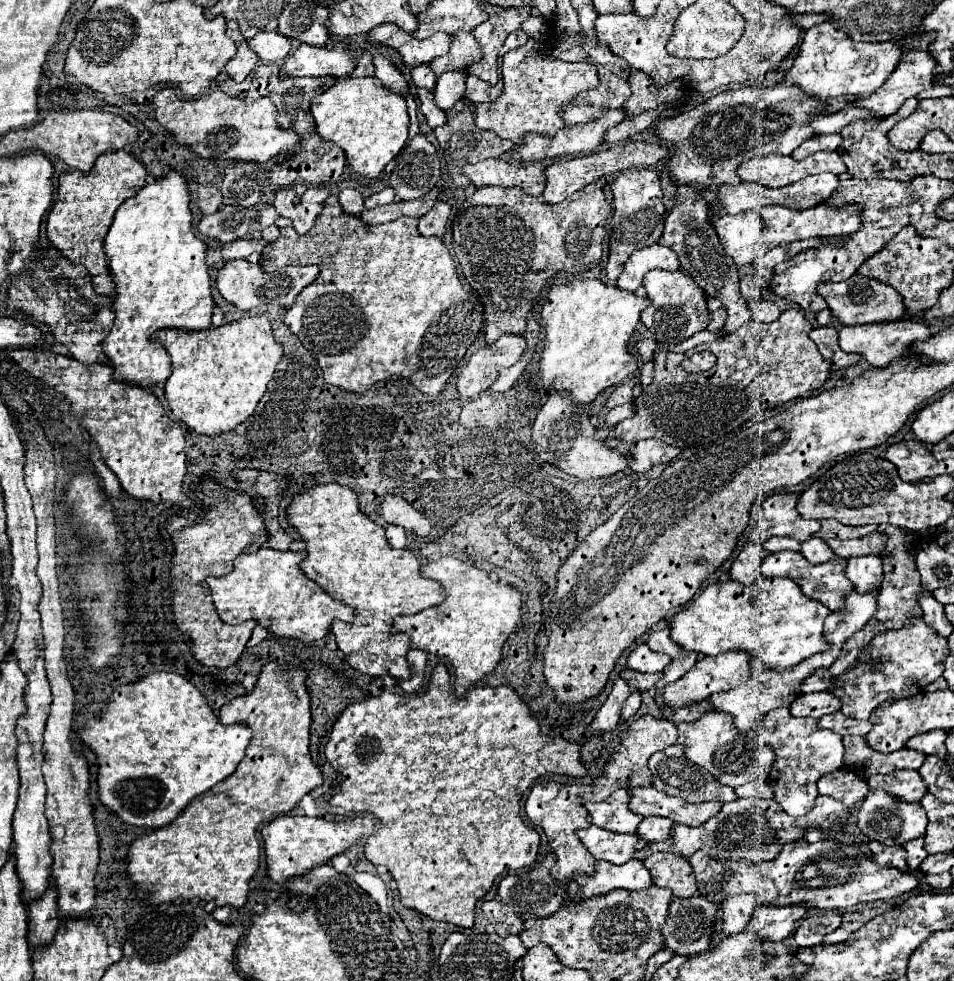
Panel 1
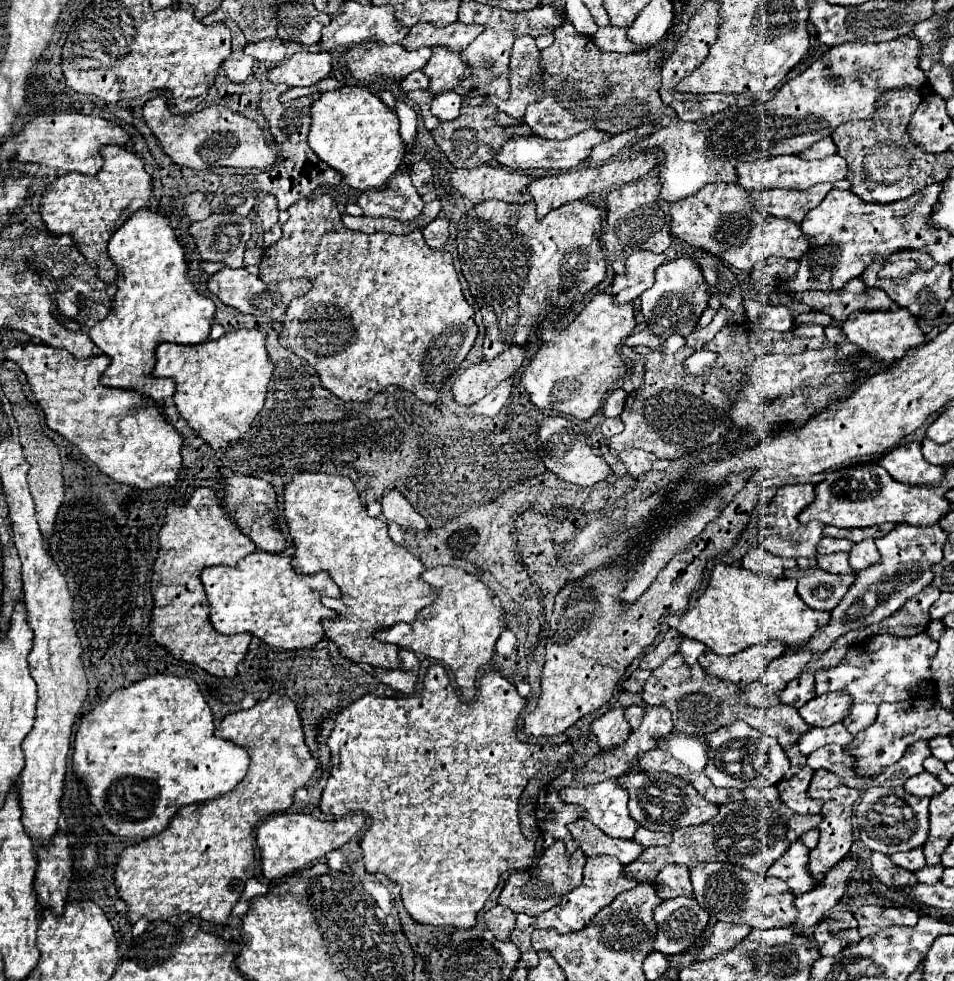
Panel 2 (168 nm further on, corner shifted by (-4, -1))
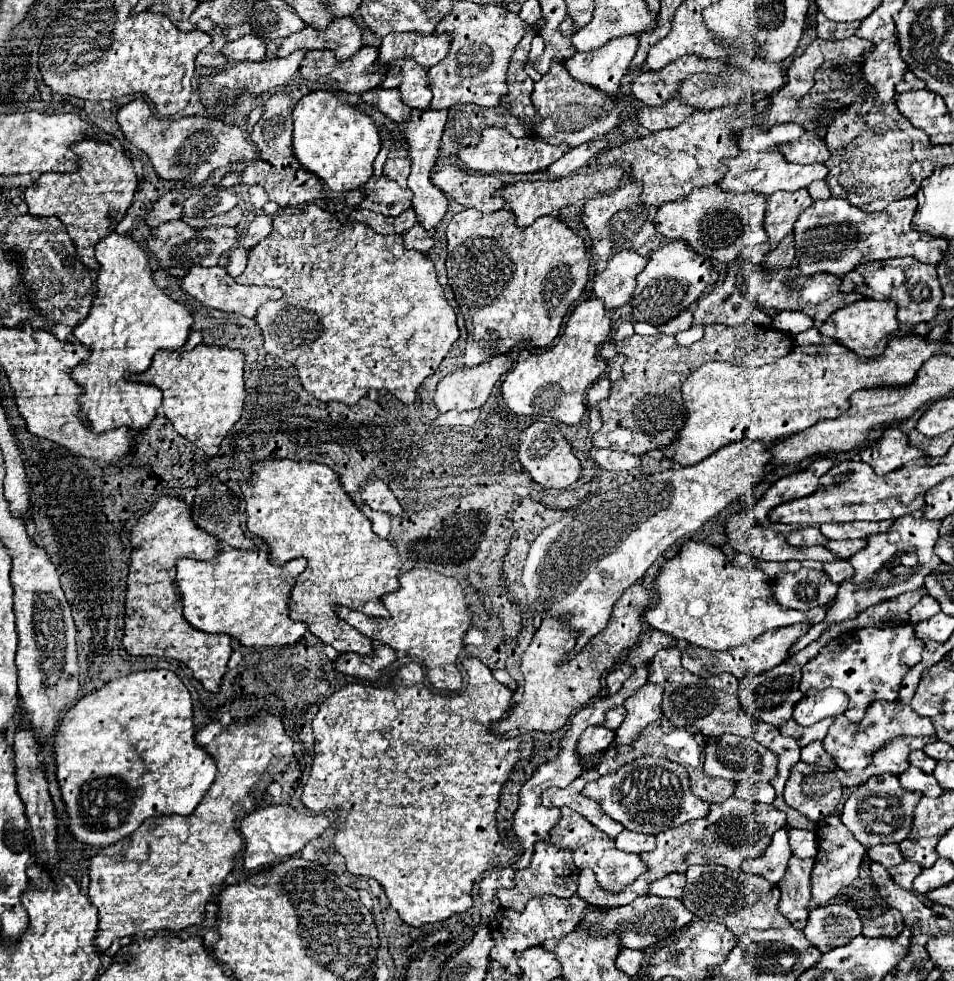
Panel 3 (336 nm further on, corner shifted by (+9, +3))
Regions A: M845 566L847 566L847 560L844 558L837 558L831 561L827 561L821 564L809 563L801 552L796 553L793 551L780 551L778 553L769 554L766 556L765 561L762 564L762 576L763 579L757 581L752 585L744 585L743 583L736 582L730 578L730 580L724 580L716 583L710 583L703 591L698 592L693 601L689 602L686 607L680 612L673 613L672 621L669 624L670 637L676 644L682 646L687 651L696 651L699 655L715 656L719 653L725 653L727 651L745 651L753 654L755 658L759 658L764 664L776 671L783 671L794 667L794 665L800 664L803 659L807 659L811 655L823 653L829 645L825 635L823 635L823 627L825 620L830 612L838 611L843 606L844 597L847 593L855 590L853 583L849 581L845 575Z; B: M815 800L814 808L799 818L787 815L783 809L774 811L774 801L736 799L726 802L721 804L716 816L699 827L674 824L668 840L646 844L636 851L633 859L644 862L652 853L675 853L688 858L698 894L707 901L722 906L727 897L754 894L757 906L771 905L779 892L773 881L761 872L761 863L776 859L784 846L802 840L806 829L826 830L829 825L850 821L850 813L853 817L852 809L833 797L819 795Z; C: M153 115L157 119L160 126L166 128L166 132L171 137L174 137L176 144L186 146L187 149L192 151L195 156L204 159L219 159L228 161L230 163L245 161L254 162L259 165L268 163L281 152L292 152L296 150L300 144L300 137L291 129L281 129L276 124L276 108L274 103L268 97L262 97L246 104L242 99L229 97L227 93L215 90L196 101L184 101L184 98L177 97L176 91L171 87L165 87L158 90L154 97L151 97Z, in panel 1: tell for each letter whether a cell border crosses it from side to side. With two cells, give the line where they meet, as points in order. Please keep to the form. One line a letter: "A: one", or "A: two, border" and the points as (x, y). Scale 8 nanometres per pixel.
A: two, border (763, 578), (790, 577), (806, 596), (813, 600), (818, 600), (831, 611)
B: two, border (688, 858), (694, 852), (699, 852), (717, 860), (739, 860), (744, 858), (758, 866)
C: one

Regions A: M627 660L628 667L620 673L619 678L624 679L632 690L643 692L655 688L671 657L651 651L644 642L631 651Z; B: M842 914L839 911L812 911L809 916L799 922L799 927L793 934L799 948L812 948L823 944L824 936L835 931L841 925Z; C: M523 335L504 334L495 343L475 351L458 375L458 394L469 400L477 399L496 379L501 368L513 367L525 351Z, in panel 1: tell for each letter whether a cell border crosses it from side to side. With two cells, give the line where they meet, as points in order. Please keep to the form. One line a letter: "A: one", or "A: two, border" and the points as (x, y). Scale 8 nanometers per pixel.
A: two, border (627, 668), (649, 673), (660, 672)
B: one
C: one

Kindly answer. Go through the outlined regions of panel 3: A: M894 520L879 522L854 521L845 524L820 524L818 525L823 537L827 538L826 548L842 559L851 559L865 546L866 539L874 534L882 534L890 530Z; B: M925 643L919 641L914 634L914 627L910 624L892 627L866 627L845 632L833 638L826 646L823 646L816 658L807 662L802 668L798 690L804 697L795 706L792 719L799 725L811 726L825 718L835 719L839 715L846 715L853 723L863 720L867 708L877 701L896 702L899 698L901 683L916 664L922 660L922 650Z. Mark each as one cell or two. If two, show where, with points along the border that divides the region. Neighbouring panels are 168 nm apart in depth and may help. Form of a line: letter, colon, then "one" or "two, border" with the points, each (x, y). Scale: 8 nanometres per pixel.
A: two, border (865, 539), (844, 538), (828, 540)
B: two, border (804, 695), (813, 694), (828, 687), (840, 689), (847, 697), (845, 713)

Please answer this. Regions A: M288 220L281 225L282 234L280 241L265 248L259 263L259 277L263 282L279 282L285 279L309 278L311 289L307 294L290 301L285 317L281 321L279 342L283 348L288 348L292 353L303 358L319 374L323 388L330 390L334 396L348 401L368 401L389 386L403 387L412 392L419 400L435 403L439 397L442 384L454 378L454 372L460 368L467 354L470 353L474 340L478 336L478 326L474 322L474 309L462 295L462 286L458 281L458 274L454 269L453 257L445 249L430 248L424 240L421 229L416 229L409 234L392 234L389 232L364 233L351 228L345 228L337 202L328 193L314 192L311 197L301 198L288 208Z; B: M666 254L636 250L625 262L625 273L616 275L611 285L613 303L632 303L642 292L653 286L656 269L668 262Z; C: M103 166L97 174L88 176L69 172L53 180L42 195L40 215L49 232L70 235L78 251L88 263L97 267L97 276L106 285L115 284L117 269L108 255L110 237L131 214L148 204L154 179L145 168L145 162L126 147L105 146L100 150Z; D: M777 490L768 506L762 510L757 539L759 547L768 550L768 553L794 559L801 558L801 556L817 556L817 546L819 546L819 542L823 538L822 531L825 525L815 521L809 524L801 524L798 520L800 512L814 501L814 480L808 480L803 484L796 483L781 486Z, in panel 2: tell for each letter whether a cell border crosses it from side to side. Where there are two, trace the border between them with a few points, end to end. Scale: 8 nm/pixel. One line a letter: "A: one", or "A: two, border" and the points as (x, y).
A: one
B: one
C: one
D: one

